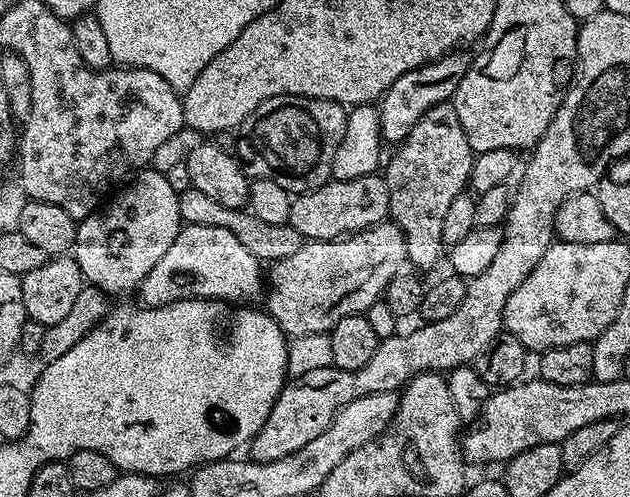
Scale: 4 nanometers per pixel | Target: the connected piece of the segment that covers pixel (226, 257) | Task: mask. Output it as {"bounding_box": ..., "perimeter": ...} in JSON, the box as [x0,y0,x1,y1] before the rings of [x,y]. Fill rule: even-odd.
{"bounding_box":[136,224,264,309],"perimeter":[[[183,224],[178,230],[172,247],[160,255],[156,267],[144,275],[136,296],[143,306],[155,309],[177,301],[199,299],[225,299],[227,302],[250,303],[254,297],[254,284],[264,277],[264,269],[258,257],[224,227],[204,227]],[[222,297],[227,297],[222,298]],[[230,300],[230,301],[229,301]]]}

